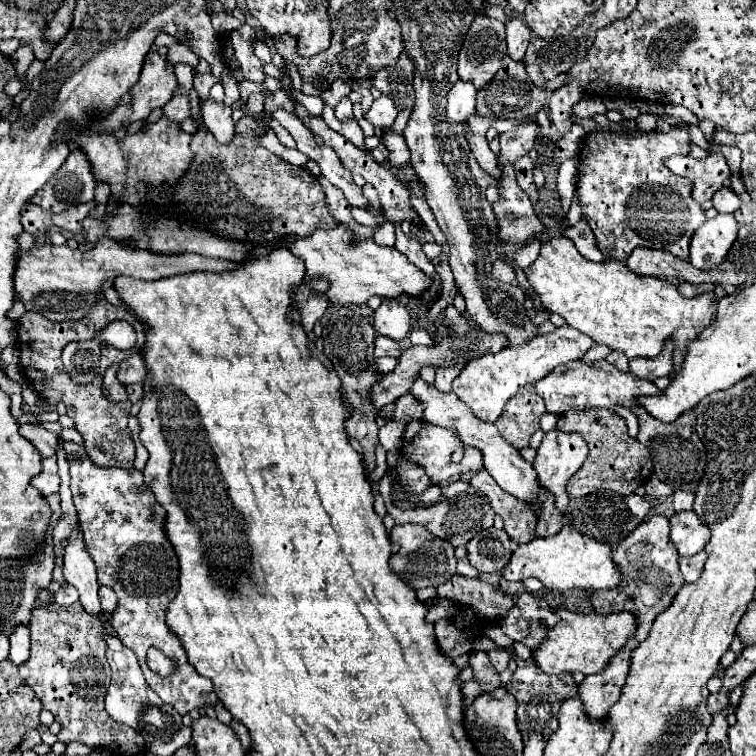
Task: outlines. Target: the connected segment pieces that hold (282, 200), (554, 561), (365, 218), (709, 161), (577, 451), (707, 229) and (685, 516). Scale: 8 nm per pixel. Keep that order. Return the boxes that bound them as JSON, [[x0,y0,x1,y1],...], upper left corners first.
[[177,91,337,243],[503,527,621,591],[351,207,381,229],[667,153,731,205],[533,429,587,513],[691,215,739,271],[671,511,709,555]]

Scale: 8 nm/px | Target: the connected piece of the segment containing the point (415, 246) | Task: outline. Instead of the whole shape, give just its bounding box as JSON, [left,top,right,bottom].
[395,223,439,281]

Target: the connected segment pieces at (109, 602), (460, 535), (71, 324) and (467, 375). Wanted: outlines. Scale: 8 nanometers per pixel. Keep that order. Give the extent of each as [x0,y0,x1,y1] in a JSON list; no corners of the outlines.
[[99,587,117,615],[379,467,495,547],[17,295,145,467],[453,325,595,421]]

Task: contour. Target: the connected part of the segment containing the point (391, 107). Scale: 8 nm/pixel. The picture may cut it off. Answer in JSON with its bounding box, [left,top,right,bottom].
[365,93,399,127]

